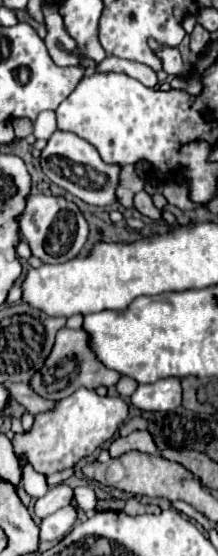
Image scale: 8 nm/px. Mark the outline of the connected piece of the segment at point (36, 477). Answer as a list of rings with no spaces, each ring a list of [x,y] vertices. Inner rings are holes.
[[[24,463],[24,467],[22,467],[22,471],[24,471],[24,477],[22,477],[22,483],[24,483],[24,489],[26,489],[26,493],[30,495],[30,497],[42,497],[46,491],[48,491],[48,485],[46,485],[46,477],[44,475],[40,475],[40,473],[36,473],[34,471],[34,467],[32,465],[26,465]]]

